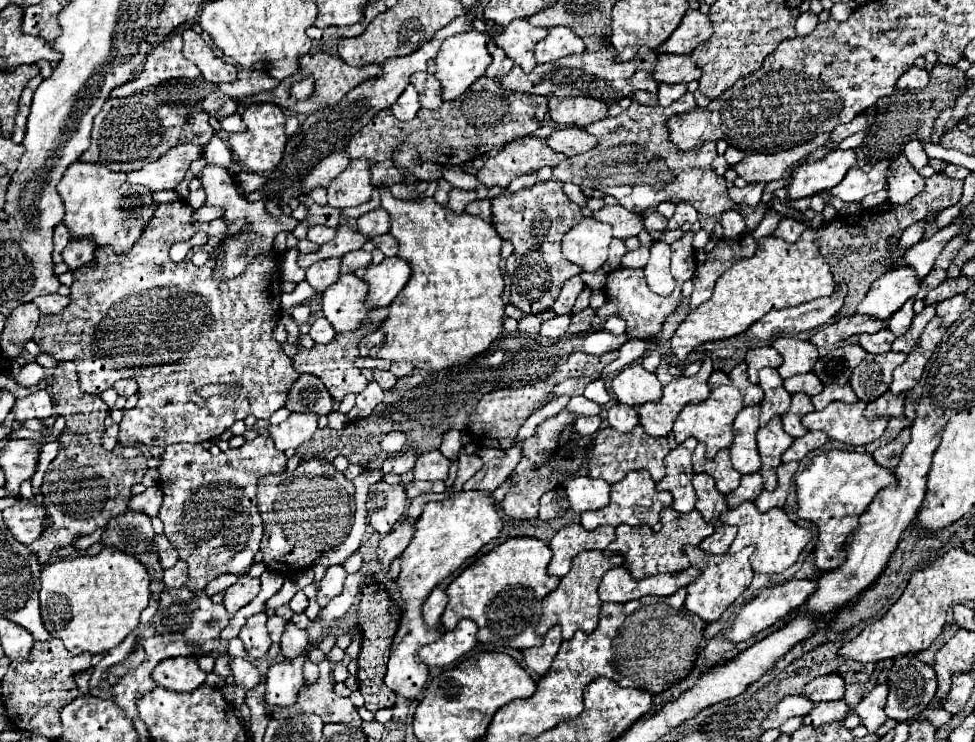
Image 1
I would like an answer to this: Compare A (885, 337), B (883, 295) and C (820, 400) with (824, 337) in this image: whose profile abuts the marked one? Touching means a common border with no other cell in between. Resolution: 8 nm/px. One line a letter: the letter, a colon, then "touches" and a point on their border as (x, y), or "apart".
A: touches (873, 332)
B: touches (871, 317)
C: apart

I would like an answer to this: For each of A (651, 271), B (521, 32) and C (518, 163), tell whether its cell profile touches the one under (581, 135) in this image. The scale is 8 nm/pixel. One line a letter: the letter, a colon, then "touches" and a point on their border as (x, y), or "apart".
A: apart
B: apart
C: touches (554, 149)

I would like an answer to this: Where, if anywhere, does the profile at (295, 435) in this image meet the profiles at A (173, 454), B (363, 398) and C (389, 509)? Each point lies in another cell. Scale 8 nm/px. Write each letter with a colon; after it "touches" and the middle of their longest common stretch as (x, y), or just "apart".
A: touches (275, 446)
B: apart
C: apart

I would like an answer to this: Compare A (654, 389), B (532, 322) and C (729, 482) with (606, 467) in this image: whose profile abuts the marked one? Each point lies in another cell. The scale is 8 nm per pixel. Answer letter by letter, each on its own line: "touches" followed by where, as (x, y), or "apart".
A: apart
B: apart
C: apart

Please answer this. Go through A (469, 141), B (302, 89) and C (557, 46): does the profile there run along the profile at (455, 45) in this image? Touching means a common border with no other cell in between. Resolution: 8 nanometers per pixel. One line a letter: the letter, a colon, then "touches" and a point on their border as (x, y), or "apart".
A: touches (465, 90)
B: apart
C: apart

